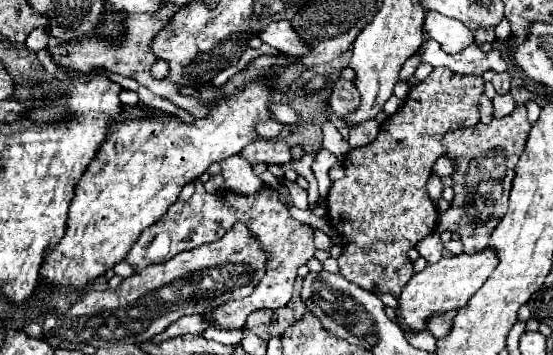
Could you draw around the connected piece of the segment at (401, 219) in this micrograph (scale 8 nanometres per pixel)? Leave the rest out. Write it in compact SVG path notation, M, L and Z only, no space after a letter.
M435 68L419 86L409 92L409 100L403 104L403 108L383 122L375 142L363 148L353 148L347 154L343 160L345 176L333 182L327 194L327 214L331 224L339 230L341 236L353 240L345 246L343 256L337 260L341 276L363 286L365 290L391 292L395 298L401 294L403 284L413 276L413 262L407 258L407 250L415 248L419 240L435 232L439 220L437 206L429 198L425 184L433 174L435 160L447 152L441 142L443 134L469 128L479 122L479 98L483 96L483 86L485 82L481 76L461 76L445 68Z

